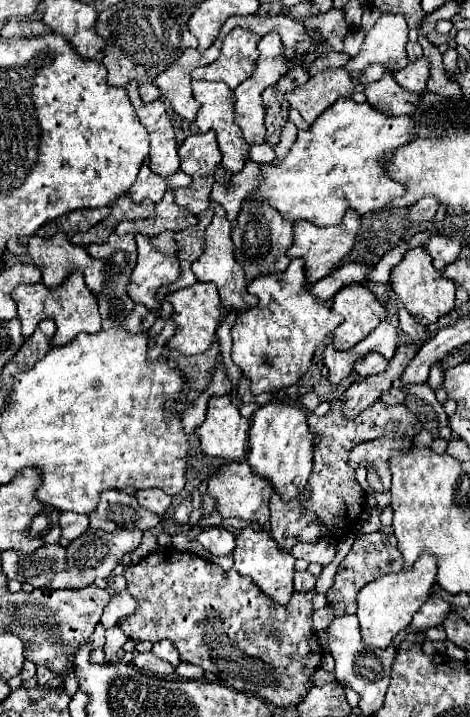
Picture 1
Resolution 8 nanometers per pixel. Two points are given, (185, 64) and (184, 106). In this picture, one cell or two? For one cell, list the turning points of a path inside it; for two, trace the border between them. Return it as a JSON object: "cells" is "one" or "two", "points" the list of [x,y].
{"cells":"one","points":[[175,85]]}

